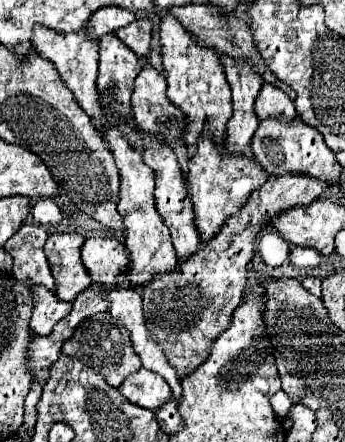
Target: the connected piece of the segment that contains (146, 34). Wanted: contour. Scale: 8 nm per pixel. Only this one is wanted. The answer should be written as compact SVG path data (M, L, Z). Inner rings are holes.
M136 19L130 25L114 31L138 57L146 57L150 51L152 23L148 19Z

